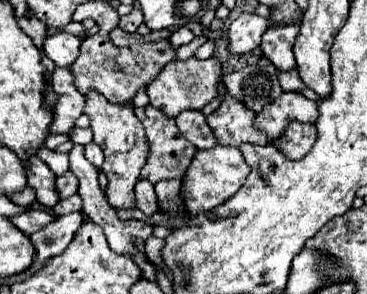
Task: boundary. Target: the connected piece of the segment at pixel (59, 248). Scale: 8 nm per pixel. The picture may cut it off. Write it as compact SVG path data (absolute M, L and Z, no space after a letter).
M71 212L67 216L59 216L55 222L45 226L43 230L29 236L35 246L35 262L45 262L57 254L65 252L65 246L73 240L73 234L81 226L83 216L79 212Z

